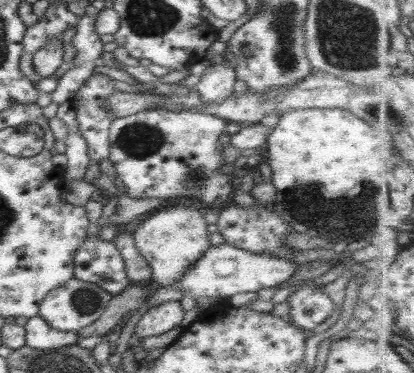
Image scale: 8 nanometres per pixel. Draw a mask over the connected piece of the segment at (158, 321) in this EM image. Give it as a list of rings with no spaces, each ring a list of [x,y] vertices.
[[[163,302],[149,309],[138,321],[134,330],[135,338],[142,340],[150,335],[158,335],[179,326],[185,311],[180,302]]]

